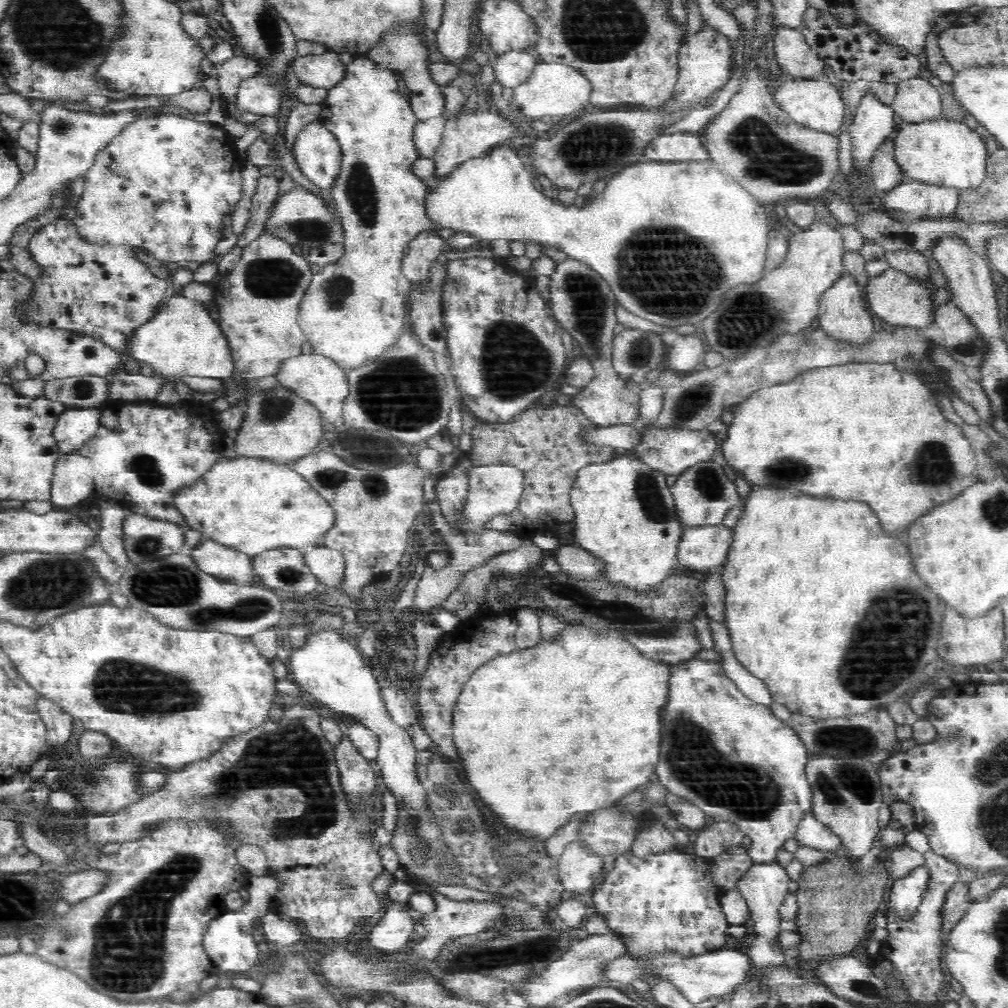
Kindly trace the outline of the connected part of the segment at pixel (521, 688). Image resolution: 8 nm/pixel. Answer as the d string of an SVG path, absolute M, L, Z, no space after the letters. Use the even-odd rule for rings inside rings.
M566 624L552 640L541 639L532 647L518 649L488 660L470 675L453 710L454 741L462 756L463 767L470 784L492 811L504 817L508 827L519 829L519 832L539 839L549 839L558 828L568 823L574 814L594 814L596 811L615 807L618 800L634 792L639 786L644 787L659 763L663 742L663 708L667 706L671 695L672 671L674 664L640 652L640 649L631 643L628 633L620 630L618 626L593 628L583 624Z

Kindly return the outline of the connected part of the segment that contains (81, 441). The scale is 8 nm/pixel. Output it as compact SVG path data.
M67 409L56 422L53 440L62 455L75 455L100 428L100 412L92 409Z

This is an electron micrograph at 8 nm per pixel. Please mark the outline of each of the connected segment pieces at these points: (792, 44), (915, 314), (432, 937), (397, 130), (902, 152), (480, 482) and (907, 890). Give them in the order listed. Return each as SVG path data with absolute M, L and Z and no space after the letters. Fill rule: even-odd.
M778 27L774 34L774 62L782 70L782 74L790 78L804 79L821 76L825 62L816 54L816 51L805 41L799 29Z
M890 267L881 275L868 280L865 295L868 298L872 314L886 323L927 328L935 322L938 310L936 300L934 300L936 288L936 284L928 276L912 276L911 273Z
M434 890L434 894L430 894L438 908L428 914L422 914L422 926L428 932L427 936L422 939L414 939L414 942L407 948L409 951L415 949L415 956L423 956L424 958L437 958L440 946L449 942L450 938L462 940L468 934L479 933L482 929L488 928L493 924L494 919L498 918L503 912L503 906L495 902L476 901L454 901L441 895L440 892Z
M360 56L354 58L352 62L347 64L347 77L343 82L338 84L338 86L329 89L328 98L322 104L322 114L319 121L330 130L330 132L333 132L336 135L336 138L343 148L342 168L339 180L338 183L335 184L335 187L331 188L329 196L335 200L335 209L336 212L339 213L341 223L343 224L345 253L336 260L336 262L321 267L321 269L313 275L312 280L306 289L305 296L303 297L303 300L300 301L297 322L304 337L307 339L307 342L315 349L316 354L329 358L339 368L349 371L362 368L366 364L377 361L378 358L383 356L388 348L394 347L398 343L401 333L406 326L406 320L408 320L406 315L407 295L404 294L402 290L397 290L396 288L398 288L398 278L400 278L400 275L402 274L401 260L404 258L408 242L422 231L432 230L438 232L444 241L448 240L456 231L452 228L435 228L433 227L430 218L428 218L427 208L425 207L427 196L424 192L426 183L412 175L412 163L417 159L416 149L414 149L414 143L412 143L412 126L419 120L412 111L409 98L404 97L400 91L398 91L396 75L392 73L392 71L386 70Z
M932 118L907 123L893 135L895 157L906 177L930 184L944 184L960 189L976 188L987 175L985 138L964 121L953 118Z
M500 462L488 466L477 466L469 470L467 477L469 493L463 514L469 522L469 528L472 528L472 532L476 531L476 528L480 532L480 524L484 524L494 514L512 512L518 506L524 486L523 474L518 467Z
M920 864L914 870L910 870L904 878L894 881L889 904L897 910L900 917L913 916L912 912L915 912L921 903L930 879L930 869L926 864Z

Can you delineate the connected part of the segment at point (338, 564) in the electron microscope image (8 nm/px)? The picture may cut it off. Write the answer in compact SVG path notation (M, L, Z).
M319 545L305 549L305 559L320 584L332 588L344 584L346 559L340 551Z

